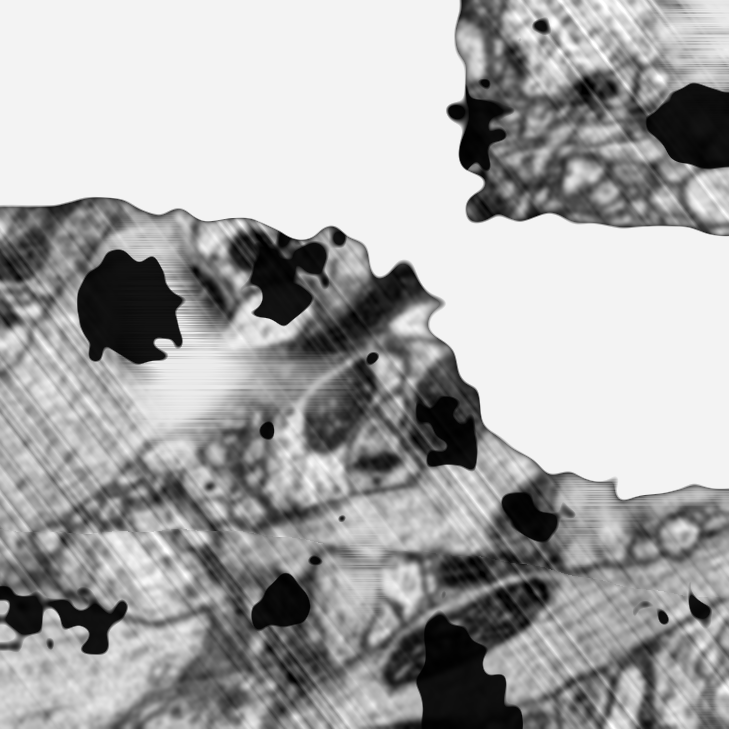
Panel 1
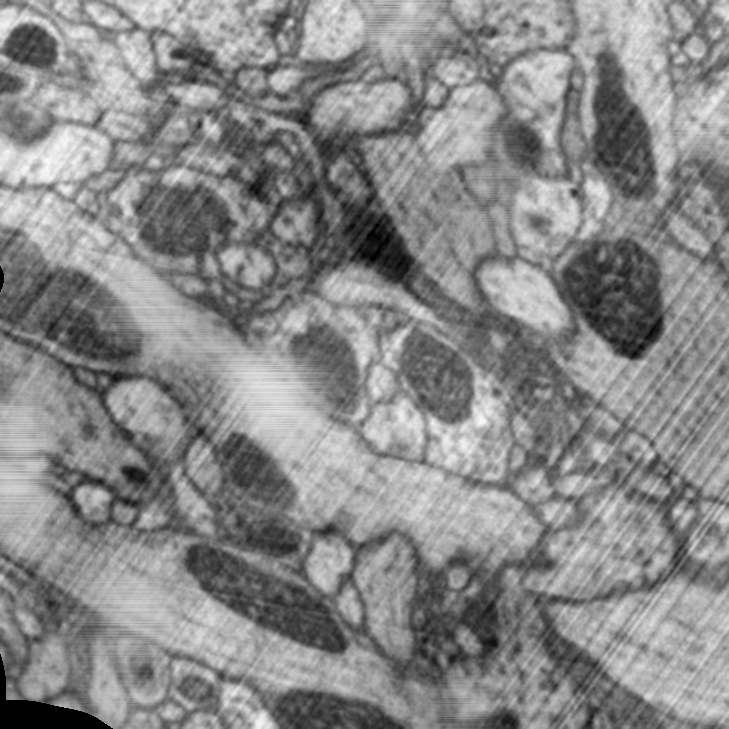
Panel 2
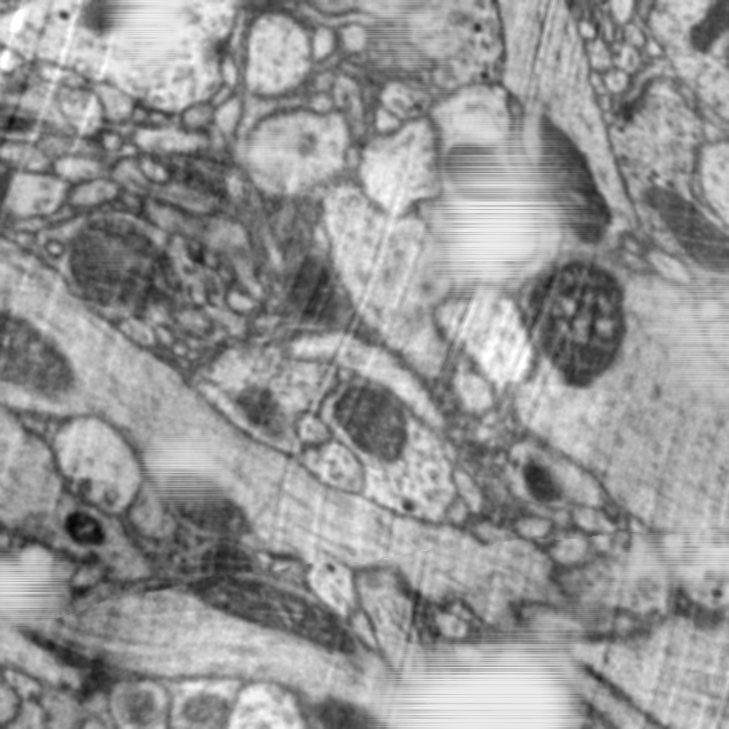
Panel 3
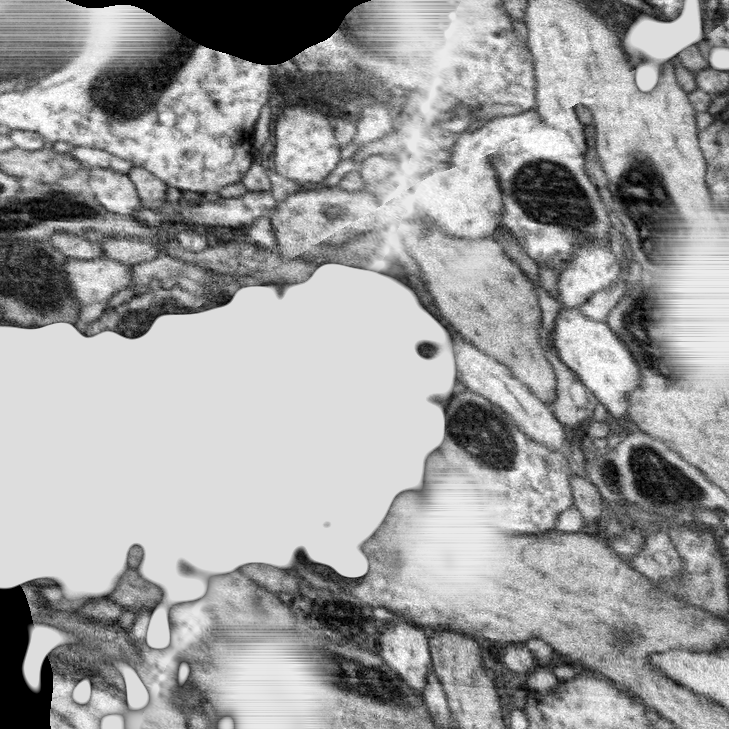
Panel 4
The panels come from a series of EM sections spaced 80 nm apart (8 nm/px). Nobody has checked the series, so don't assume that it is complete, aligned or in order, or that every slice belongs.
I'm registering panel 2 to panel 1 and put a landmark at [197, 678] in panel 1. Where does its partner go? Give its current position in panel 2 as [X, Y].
[532, 652]

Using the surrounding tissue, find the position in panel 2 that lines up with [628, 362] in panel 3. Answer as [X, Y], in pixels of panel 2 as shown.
[672, 338]

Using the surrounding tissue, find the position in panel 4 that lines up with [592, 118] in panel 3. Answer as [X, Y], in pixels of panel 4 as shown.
[678, 120]

